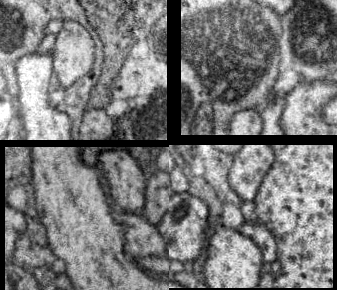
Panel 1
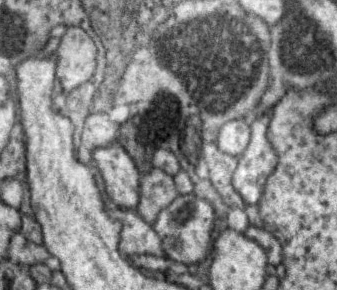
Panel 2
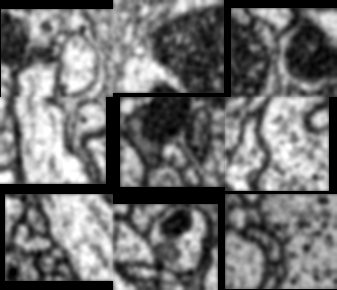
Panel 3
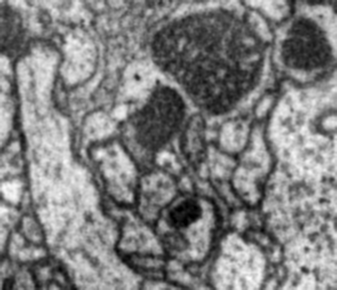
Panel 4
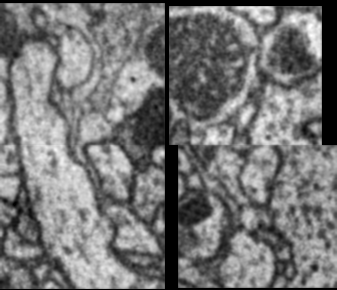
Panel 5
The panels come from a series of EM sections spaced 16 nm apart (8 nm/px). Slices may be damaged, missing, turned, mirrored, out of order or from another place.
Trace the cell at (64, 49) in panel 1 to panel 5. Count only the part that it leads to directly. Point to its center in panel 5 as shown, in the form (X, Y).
(75, 54)

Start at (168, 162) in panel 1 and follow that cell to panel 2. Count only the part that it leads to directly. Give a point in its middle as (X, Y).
(163, 159)

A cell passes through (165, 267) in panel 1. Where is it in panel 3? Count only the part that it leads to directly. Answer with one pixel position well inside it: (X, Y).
(141, 273)

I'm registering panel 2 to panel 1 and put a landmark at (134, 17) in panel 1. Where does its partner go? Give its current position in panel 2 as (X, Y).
(136, 23)

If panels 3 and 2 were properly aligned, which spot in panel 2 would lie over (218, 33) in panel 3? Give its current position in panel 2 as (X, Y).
(219, 38)

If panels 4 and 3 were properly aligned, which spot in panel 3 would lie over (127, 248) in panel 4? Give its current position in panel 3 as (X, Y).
(120, 258)

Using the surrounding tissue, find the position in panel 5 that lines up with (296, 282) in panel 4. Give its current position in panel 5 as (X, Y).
(305, 280)

